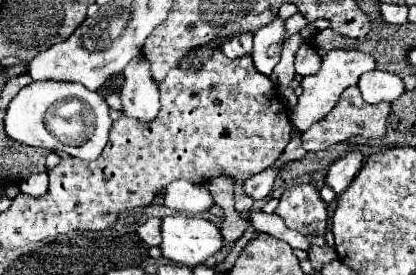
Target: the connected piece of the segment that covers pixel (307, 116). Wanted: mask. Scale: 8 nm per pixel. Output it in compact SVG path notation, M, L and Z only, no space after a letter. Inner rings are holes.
M334 49L322 57L322 67L318 73L308 75L302 79L302 97L298 97L298 105L290 111L292 125L298 125L298 129L306 131L314 121L320 121L338 101L340 93L358 83L358 77L366 71L374 69L374 59L360 51L346 51L346 49Z

